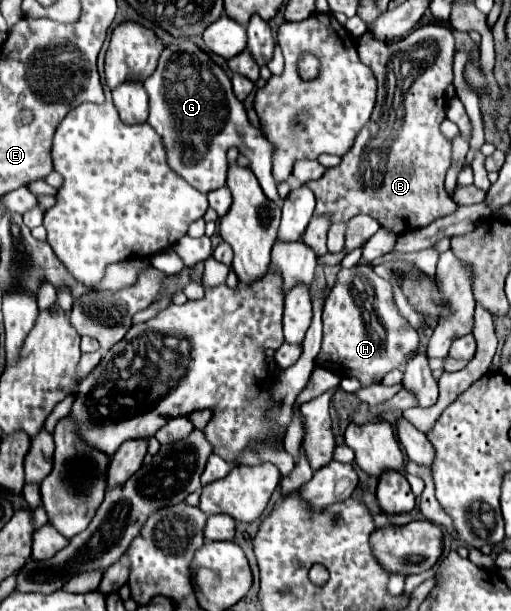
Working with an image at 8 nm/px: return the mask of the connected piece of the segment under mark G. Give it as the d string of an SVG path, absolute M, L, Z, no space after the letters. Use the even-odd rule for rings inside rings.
M185 42L181 48L177 44L165 46L157 70L143 84L149 94L147 122L163 138L169 166L179 176L203 194L225 186L227 150L235 146L249 160L249 168L257 176L265 196L273 202L277 200L277 182L271 174L273 144L249 122L243 102L233 94L227 72L205 50L193 42Z

